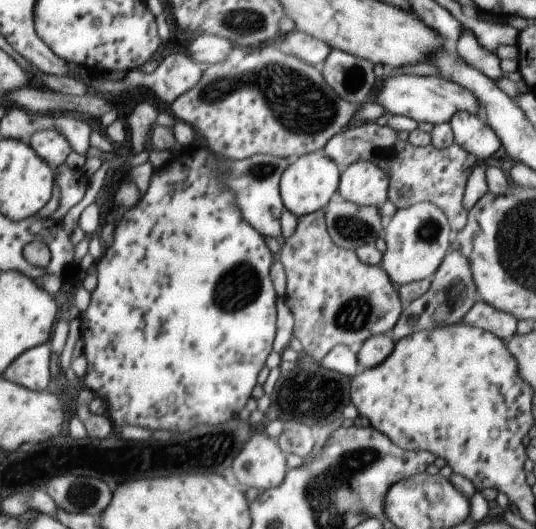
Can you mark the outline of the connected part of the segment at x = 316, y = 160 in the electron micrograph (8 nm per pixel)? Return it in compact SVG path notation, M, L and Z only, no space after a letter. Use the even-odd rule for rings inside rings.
M309 153L292 160L281 180L281 195L285 208L298 217L324 210L339 184L339 170L327 155Z

